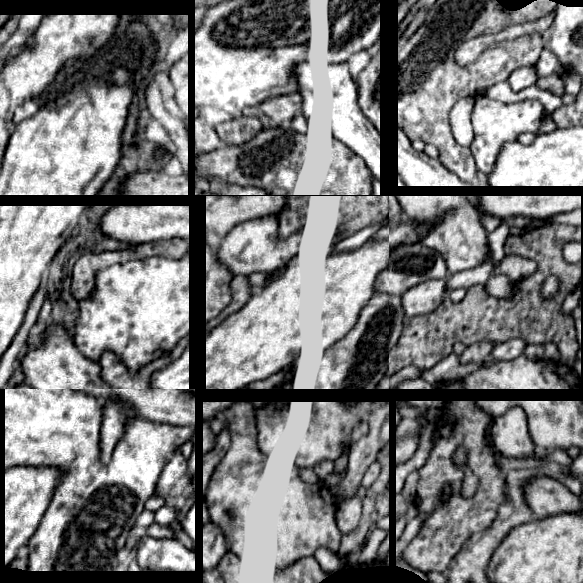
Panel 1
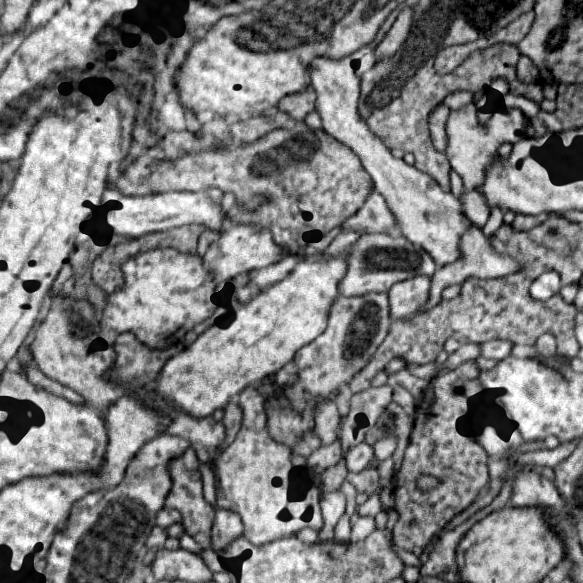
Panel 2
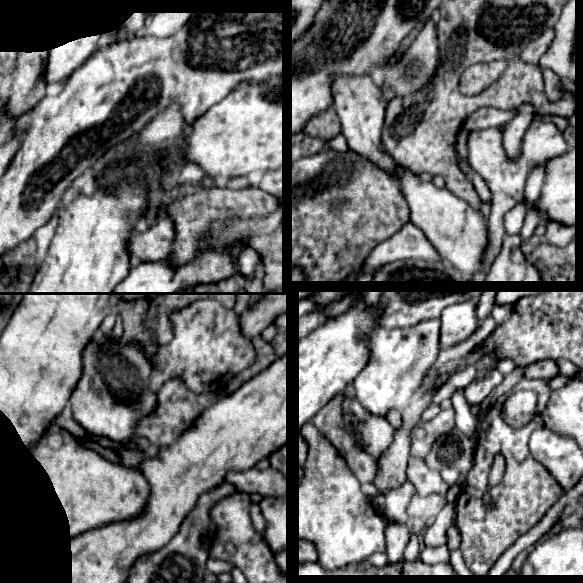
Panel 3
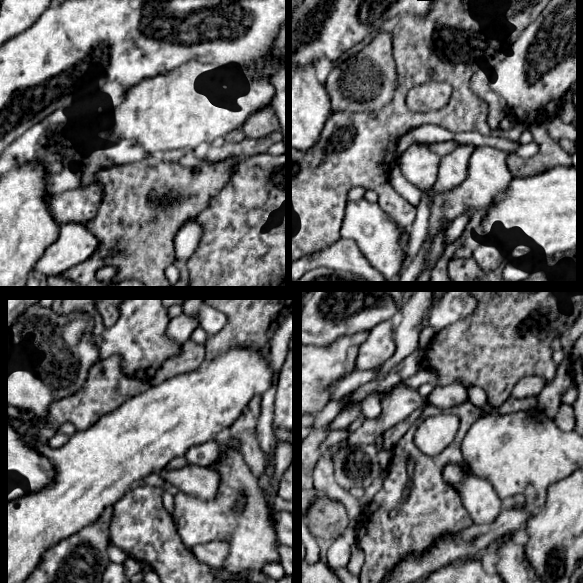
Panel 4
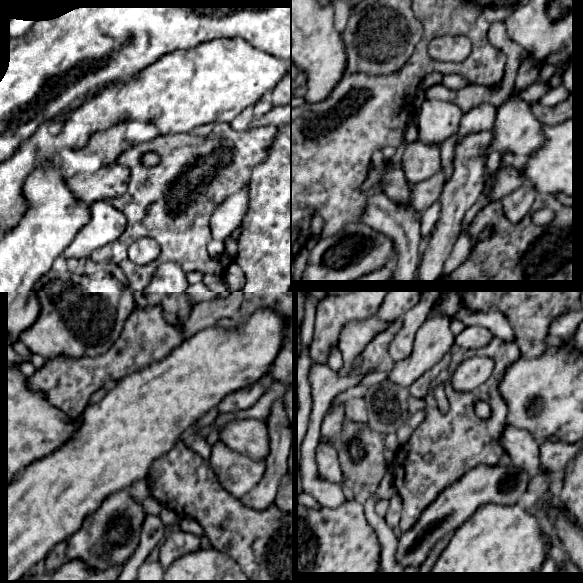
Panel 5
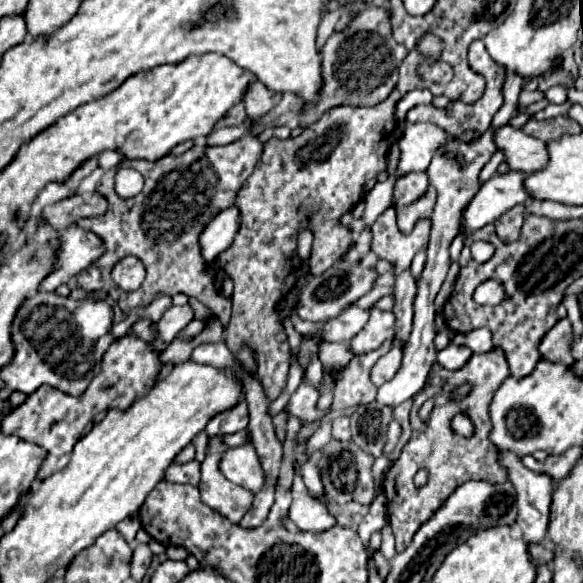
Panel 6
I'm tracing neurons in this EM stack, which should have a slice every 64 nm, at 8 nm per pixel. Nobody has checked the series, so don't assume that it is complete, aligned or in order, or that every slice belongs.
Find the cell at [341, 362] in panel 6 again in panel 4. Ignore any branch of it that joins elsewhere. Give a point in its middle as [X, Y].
[350, 384]

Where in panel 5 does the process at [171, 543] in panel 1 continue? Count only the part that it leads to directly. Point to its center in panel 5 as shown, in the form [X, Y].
[180, 544]

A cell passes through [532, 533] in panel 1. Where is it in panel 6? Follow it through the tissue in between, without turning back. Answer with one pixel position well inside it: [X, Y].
[486, 580]

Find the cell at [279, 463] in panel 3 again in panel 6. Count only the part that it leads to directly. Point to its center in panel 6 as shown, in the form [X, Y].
[232, 421]

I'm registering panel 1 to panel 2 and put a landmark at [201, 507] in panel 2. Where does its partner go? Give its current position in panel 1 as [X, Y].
[187, 492]

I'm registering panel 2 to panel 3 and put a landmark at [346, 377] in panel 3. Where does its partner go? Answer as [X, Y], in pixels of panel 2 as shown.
[290, 345]

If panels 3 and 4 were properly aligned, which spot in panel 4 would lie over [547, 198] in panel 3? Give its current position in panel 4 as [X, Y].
[480, 222]

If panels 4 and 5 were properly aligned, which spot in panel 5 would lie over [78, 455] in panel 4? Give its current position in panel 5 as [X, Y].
[116, 412]

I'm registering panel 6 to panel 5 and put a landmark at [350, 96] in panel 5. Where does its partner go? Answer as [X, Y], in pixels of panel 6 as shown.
[335, 125]

